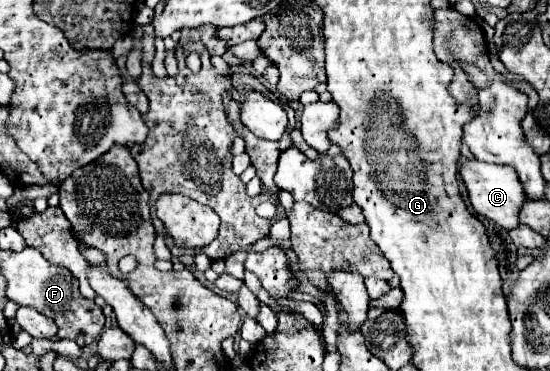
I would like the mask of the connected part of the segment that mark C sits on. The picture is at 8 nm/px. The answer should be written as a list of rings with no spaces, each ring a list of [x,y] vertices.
[[[467,159],[461,163],[461,177],[465,181],[469,201],[475,209],[475,213],[487,217],[489,221],[497,223],[503,229],[515,229],[519,225],[517,213],[519,205],[525,201],[523,197],[523,187],[519,185],[519,179],[515,177],[515,169],[507,165],[493,165],[493,163],[483,163],[477,159]]]

